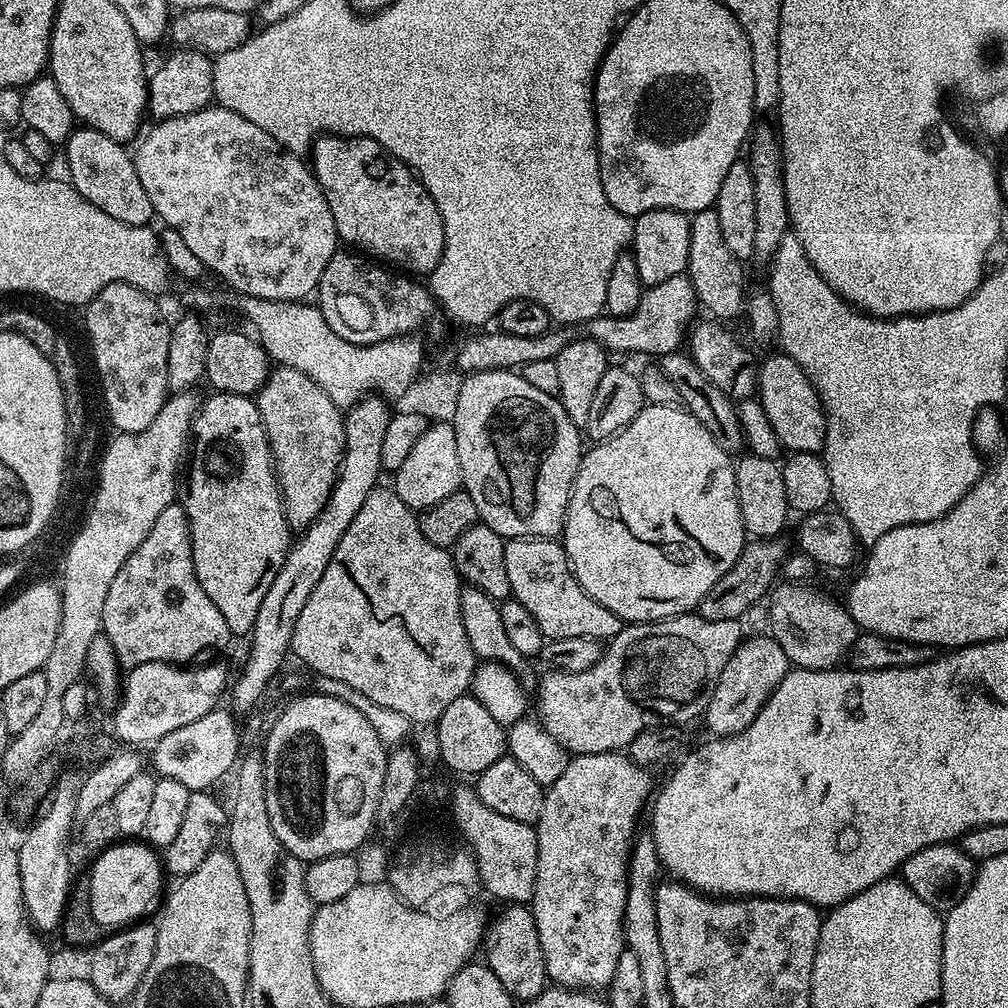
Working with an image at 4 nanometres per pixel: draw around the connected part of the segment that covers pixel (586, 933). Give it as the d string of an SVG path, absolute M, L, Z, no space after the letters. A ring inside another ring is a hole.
M622 752L575 755L569 759L558 781L550 784L545 791L542 814L534 825L538 842L538 870L530 907L538 926L538 942L542 942L548 978L553 985L573 990L604 990L610 978L614 978L618 958L626 950L624 911L628 853L638 835L636 819L644 803L646 808L654 790L650 776L647 769L633 763Z

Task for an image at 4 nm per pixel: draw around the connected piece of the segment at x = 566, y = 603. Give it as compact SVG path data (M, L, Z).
M512 538L504 545L506 575L510 578L511 599L522 602L538 622L545 641L558 638L594 638L607 642L626 627L618 614L590 598L572 573L563 543L556 538Z

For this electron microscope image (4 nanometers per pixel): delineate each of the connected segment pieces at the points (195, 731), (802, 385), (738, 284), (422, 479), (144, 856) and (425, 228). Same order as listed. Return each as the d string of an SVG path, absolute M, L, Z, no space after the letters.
M217 710L206 714L198 718L198 722L190 722L190 726L182 726L182 730L174 730L166 734L166 738L156 741L150 748L151 767L165 780L182 782L189 792L211 789L211 784L218 783L228 771L229 775L237 767L242 752L240 732L236 729L237 717L228 712Z
M787 354L768 356L761 359L756 374L756 392L774 434L778 434L781 449L793 452L823 453L826 438L826 418L820 395L810 382L810 378Z
M715 207L690 216L690 254L686 275L696 291L696 303L704 308L709 317L720 322L729 322L746 308L746 291L744 292L745 265L726 247L722 230L718 226L718 214Z
M429 423L422 438L410 446L410 454L406 454L402 466L394 473L394 480L398 498L402 498L402 502L406 502L406 506L413 510L432 508L442 502L442 498L450 498L450 494L461 491L458 442L451 423Z
M116 842L105 847L97 856L100 857L93 862L92 873L86 876L86 883L90 886L90 910L94 918L98 918L105 930L119 930L147 917L156 899L157 904L161 899L161 857L144 842Z
M317 136L311 156L310 167L330 206L336 235L345 245L377 261L397 264L392 266L408 274L434 271L442 258L444 227L434 198L412 169L365 136Z

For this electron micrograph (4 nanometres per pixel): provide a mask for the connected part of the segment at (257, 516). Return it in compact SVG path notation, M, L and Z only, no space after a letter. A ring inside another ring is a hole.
M216 392L208 401L199 405L196 419L192 421L190 433L190 459L186 464L186 476L188 472L188 493L182 496L184 513L188 515L188 525L192 535L192 557L194 558L194 574L198 574L198 582L210 602L218 606L222 618L226 618L226 626L233 637L247 637L254 626L254 618L258 618L258 606L262 606L262 598L266 598L266 590L270 590L270 582L278 578L278 570L282 570L282 562L286 562L286 554L294 540L293 529L288 527L288 519L284 513L284 500L280 497L280 483L276 480L276 467L272 464L272 451L266 438L266 430L262 426L260 412L256 408L253 397L239 396L238 394L226 394Z

